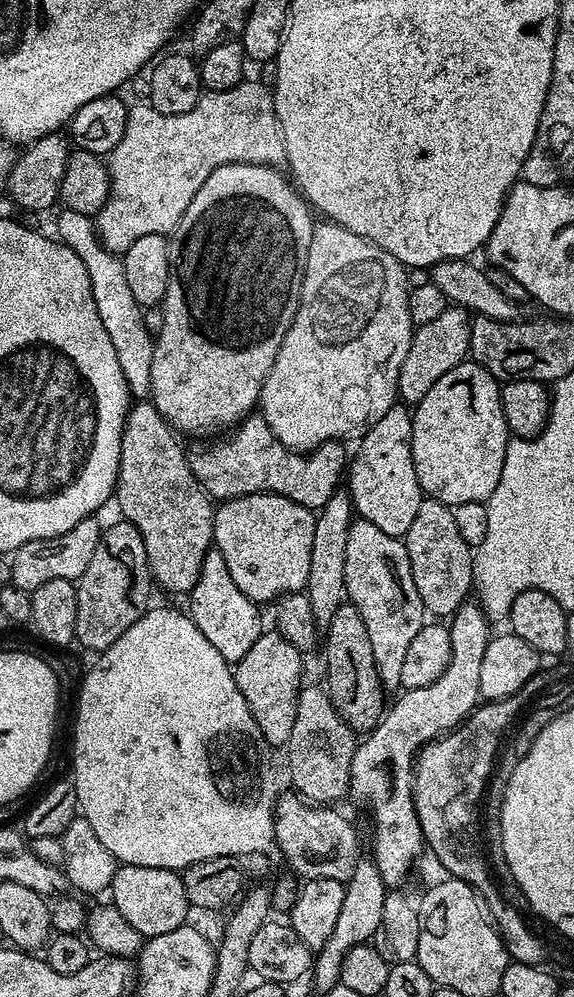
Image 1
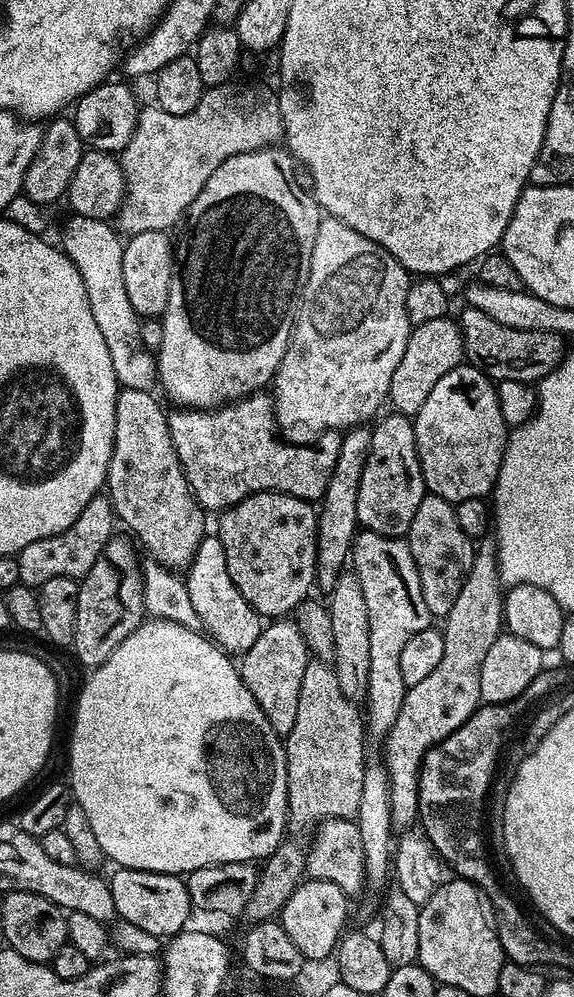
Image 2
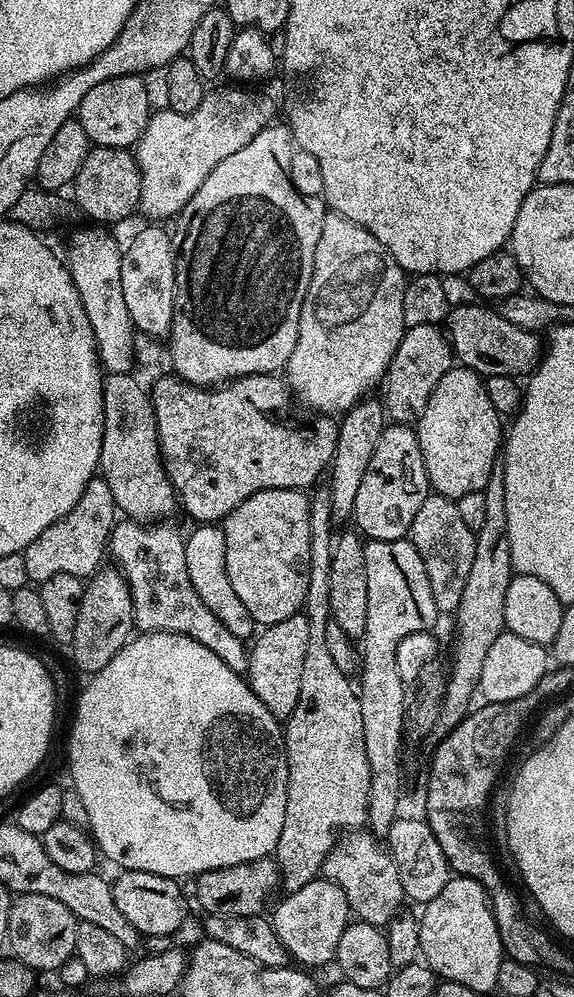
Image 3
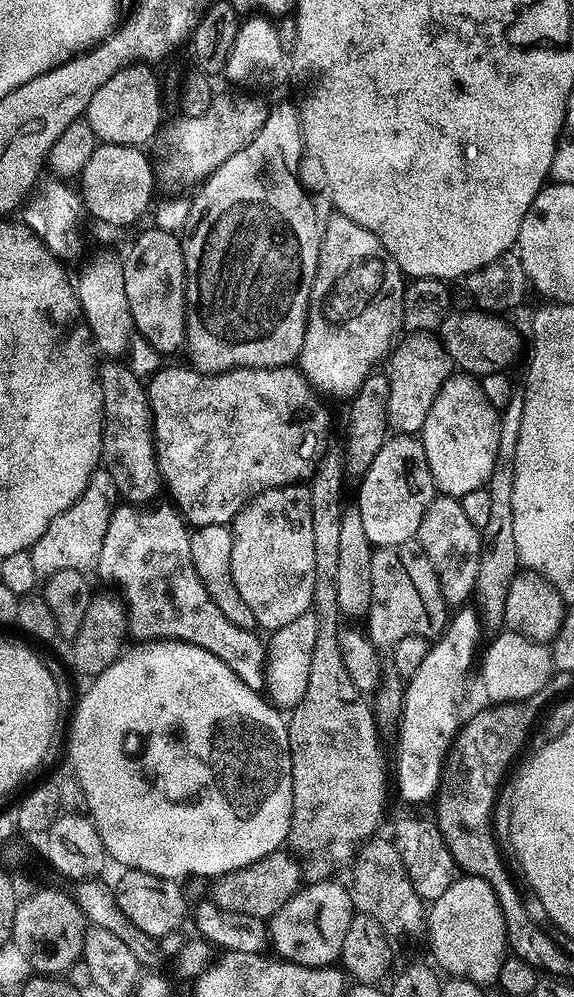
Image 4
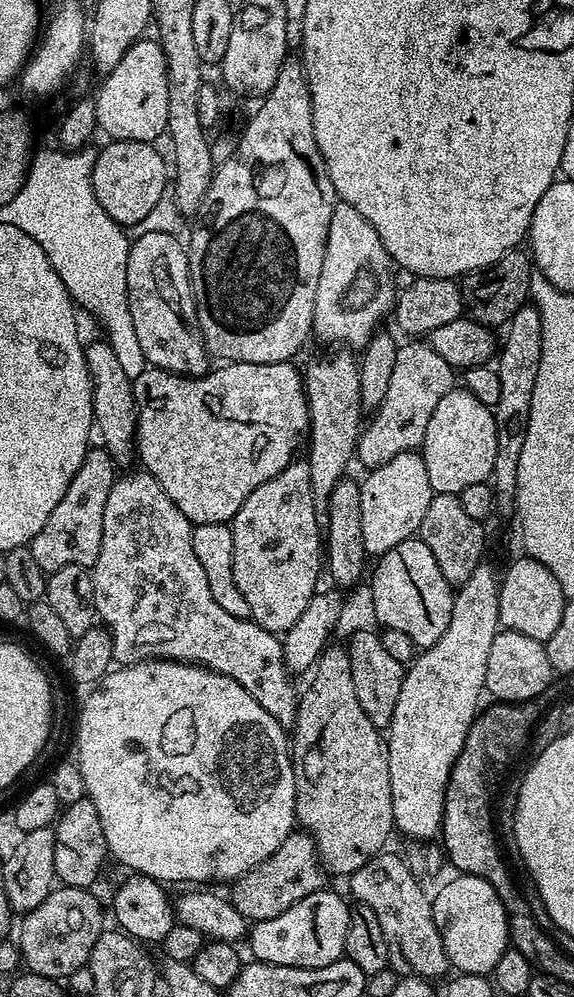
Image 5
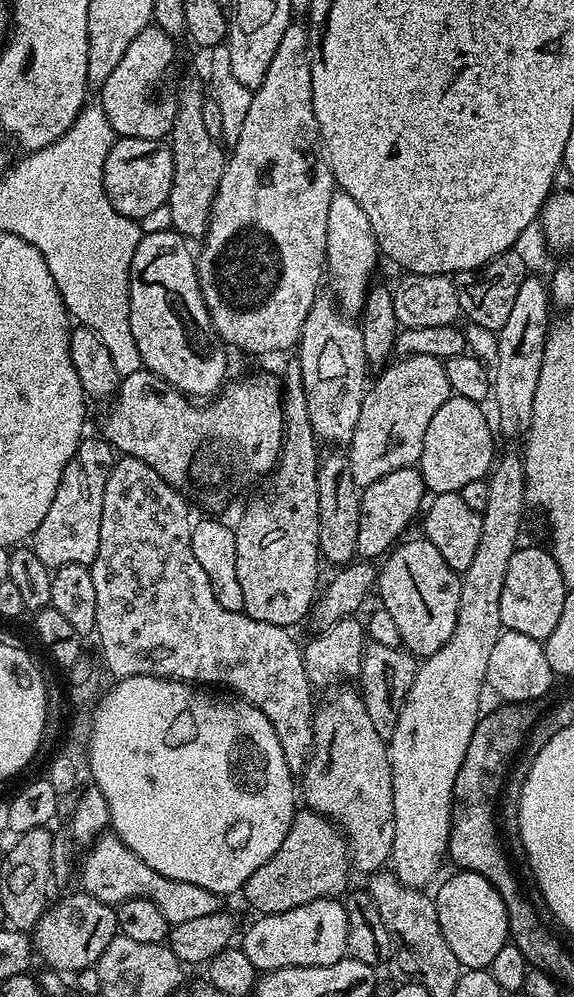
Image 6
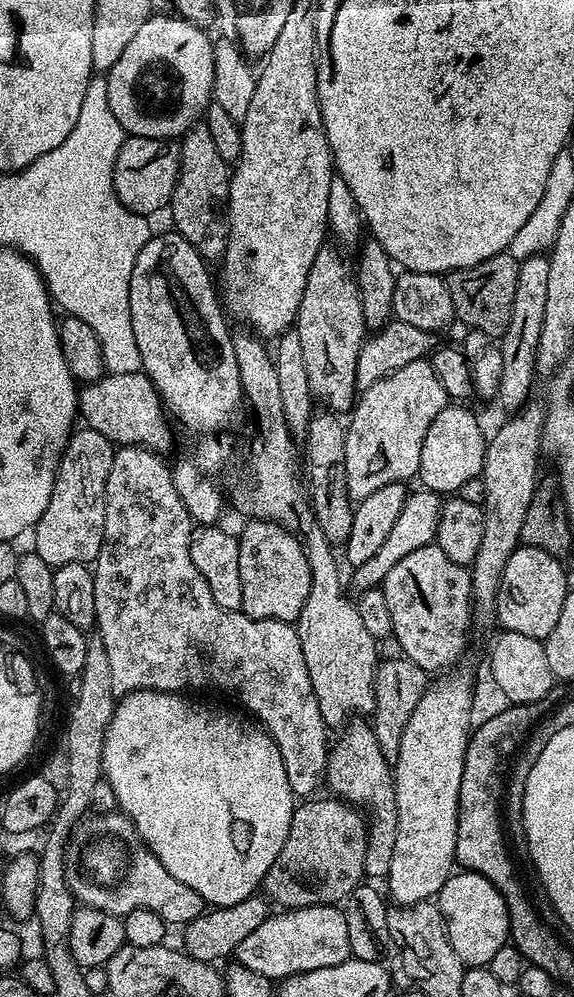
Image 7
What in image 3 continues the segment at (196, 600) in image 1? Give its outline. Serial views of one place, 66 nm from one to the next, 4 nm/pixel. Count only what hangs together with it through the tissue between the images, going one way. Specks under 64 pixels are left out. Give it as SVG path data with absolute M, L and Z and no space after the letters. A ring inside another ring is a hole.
M212 522L201 523L192 533L187 533L184 549L190 583L194 585L194 590L198 590L198 598L202 598L202 602L206 602L206 606L210 608L210 614L214 614L214 618L218 618L218 622L222 622L222 626L226 626L230 634L241 638L251 637L258 625L250 618L250 610L246 610L246 605L242 598L238 598L234 586L230 586L230 578L226 574L226 538L223 527Z

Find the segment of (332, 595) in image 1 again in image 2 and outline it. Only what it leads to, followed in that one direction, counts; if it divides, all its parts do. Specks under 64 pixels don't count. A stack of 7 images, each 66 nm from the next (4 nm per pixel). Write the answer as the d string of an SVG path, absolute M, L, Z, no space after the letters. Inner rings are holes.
M357 426L347 429L342 435L342 450L338 450L338 462L334 462L334 474L326 494L318 501L316 518L316 584L331 590L334 582L345 571L352 555L352 542L356 538L358 518L358 482L362 482L362 470L372 441L372 428Z

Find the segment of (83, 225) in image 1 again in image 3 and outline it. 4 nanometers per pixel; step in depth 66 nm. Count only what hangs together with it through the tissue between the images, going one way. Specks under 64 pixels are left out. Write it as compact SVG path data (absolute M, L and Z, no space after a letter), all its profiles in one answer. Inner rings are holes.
M88 226L92 228L80 228L68 240L68 256L66 255L66 263L68 265L68 272L72 275L74 286L78 290L78 298L82 298L82 306L86 310L86 318L90 318L90 330L94 330L94 338L96 339L96 353L100 355L100 362L105 373L111 374L113 372L132 372L136 363L136 328L132 325L130 318L130 310L126 310L126 297L122 294L122 262L120 257L122 255L121 241L116 241L111 236L109 229L104 226Z

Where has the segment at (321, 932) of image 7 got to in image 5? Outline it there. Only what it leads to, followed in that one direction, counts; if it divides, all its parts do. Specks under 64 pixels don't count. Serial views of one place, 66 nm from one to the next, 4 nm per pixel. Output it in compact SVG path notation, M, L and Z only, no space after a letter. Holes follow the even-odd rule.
M321 890L294 902L290 910L282 910L278 918L255 921L246 937L257 961L262 964L294 966L295 968L321 968L338 962L344 956L346 930L350 922L350 904L336 892Z

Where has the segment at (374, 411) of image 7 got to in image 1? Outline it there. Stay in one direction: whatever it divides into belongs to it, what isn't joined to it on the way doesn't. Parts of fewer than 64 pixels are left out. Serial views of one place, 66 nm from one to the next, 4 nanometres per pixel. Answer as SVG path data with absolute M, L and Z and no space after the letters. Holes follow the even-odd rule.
M449 306L445 312L438 314L438 318L419 325L413 331L410 350L406 350L406 358L398 374L398 396L405 405L415 406L419 400L426 398L426 390L430 390L442 374L469 359L471 325L472 316L465 309Z

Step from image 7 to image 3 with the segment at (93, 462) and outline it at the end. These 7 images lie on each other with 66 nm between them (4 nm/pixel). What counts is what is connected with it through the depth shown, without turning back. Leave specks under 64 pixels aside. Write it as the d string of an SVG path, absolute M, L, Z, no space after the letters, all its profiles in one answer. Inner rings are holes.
M103 478L92 479L74 507L58 522L46 526L46 530L42 530L42 534L38 534L38 538L34 538L34 542L30 542L30 546L24 548L29 581L39 582L46 578L54 578L54 574L91 577L92 573L105 563L112 529L117 523L118 509L114 502L114 494L110 494L110 486Z

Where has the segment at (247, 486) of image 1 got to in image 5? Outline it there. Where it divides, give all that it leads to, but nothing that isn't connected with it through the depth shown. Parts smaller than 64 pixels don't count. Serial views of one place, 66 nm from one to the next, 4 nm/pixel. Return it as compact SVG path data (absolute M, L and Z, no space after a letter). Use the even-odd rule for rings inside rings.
M287 360L282 362L224 362L216 366L220 368L213 367L207 374L193 377L178 376L175 372L167 372L161 368L149 366L142 374L138 374L136 380L132 381L132 397L136 403L134 448L138 456L140 452L140 460L144 463L141 464L143 471L149 472L155 478L158 486L162 486L166 498L170 498L170 502L174 502L174 506L178 506L178 510L182 510L182 514L186 514L186 518L192 525L228 524L231 522L234 514L238 514L242 502L246 502L246 498L250 494L254 494L254 490L258 490L258 486L262 486L262 482L270 482L270 478L282 474L282 470L286 470L286 466L291 464L299 453L296 451L300 448L300 439L303 441L309 435L309 419L304 376L301 369L296 369L294 365L295 363Z

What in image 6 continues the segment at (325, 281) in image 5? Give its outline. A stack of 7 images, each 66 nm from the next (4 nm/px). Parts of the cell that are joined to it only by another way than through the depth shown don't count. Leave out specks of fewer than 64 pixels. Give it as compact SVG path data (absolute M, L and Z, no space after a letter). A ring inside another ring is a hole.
M336 190L330 198L330 210L326 217L326 276L332 279L331 295L336 307L349 318L356 318L364 311L368 289L374 283L378 249L376 239L370 230L370 218L350 194Z

